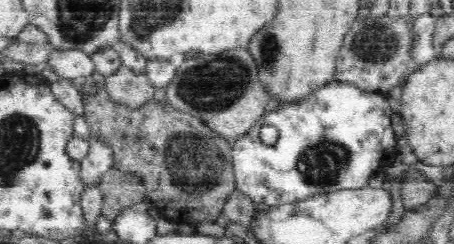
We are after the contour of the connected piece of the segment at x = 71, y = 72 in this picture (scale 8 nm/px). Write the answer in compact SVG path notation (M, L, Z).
M81 50L53 51L46 59L46 64L63 79L89 77L95 72L90 55Z

